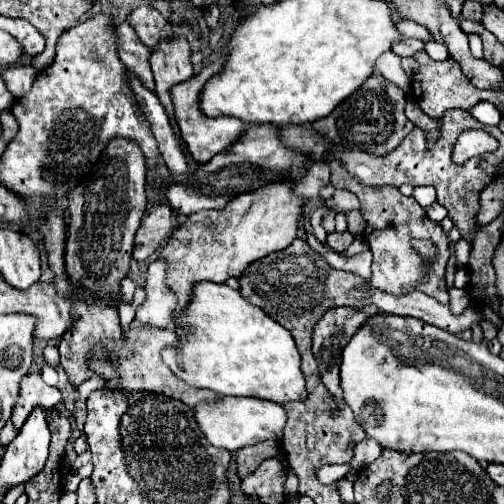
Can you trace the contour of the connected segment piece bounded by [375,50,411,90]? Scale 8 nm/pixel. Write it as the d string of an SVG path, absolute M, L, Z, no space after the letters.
M391 50L383 52L383 54L377 58L375 66L377 66L377 70L379 70L381 74L385 74L387 80L391 80L393 84L397 84L397 86L403 88L403 90L409 90L409 84L411 84L411 82L409 82L409 76L403 72L403 68L401 68L401 58L399 58L397 54L393 54Z

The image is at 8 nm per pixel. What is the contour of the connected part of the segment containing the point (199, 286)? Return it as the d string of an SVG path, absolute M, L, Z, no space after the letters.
M195 282L187 308L175 316L175 328L179 344L175 349L165 348L161 356L171 372L189 386L207 388L219 396L253 396L261 400L273 400L277 404L307 398L305 380L299 368L301 358L289 330L271 320L257 306L251 306L237 290L229 288L227 284Z

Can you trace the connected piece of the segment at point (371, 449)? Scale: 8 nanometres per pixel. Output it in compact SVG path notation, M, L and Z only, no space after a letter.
M365 438L365 440L361 440L357 446L355 446L355 456L353 456L353 460L351 460L351 466L355 468L355 470L359 470L359 468L363 468L363 466L369 466L379 454L381 454L381 446L377 444L377 440L373 440L373 438Z

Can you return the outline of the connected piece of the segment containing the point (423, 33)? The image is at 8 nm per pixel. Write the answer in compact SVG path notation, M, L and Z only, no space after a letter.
M399 20L399 22L395 22L397 26L399 26L399 34L401 36L407 36L407 38L419 38L419 40L433 40L433 36L427 32L427 30L423 30L423 26L419 26L419 24L415 24L415 22L411 22L411 20Z

